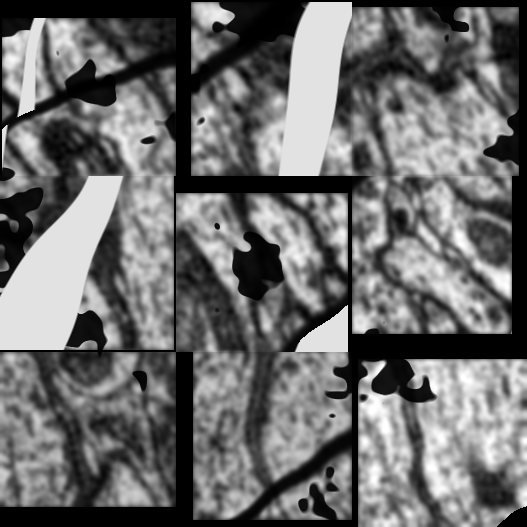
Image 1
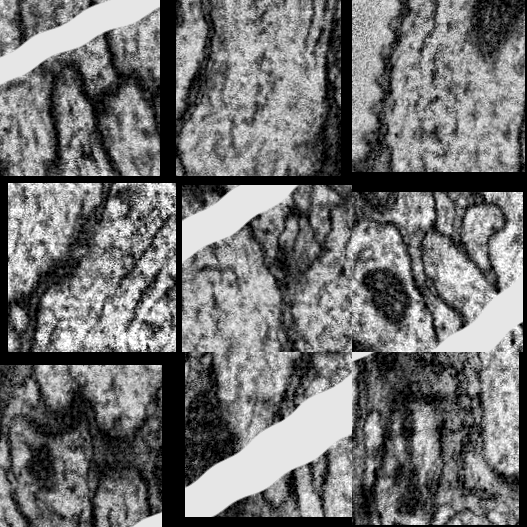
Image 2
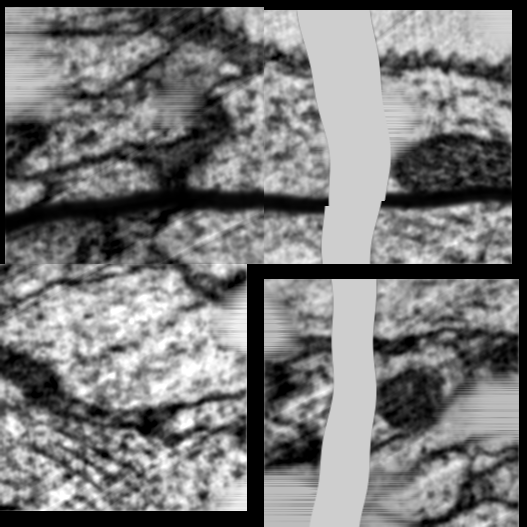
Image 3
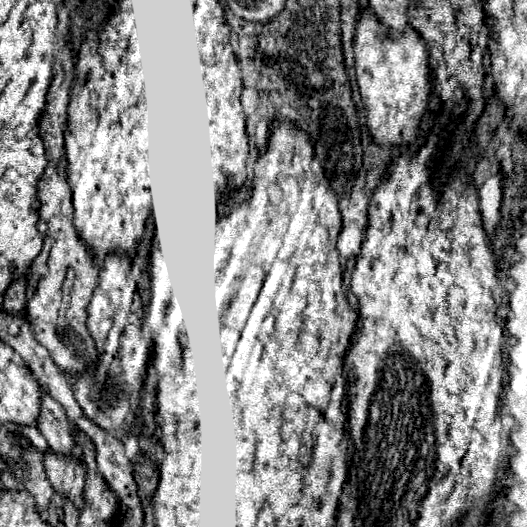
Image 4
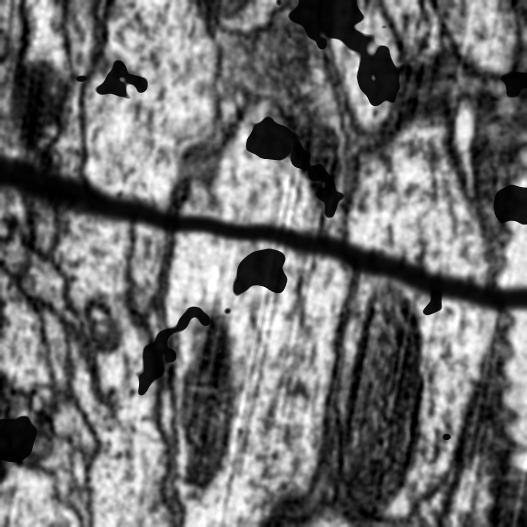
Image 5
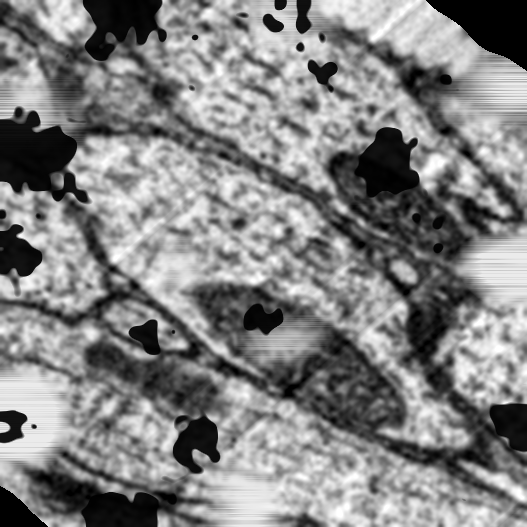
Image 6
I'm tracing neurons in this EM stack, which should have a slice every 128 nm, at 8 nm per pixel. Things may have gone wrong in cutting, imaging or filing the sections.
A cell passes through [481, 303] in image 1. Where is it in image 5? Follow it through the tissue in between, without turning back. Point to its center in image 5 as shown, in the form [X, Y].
[22, 354]

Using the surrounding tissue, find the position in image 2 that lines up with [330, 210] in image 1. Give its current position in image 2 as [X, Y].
[76, 119]

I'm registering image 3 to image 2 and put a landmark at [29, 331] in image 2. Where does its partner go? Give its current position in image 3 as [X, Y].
[11, 354]

